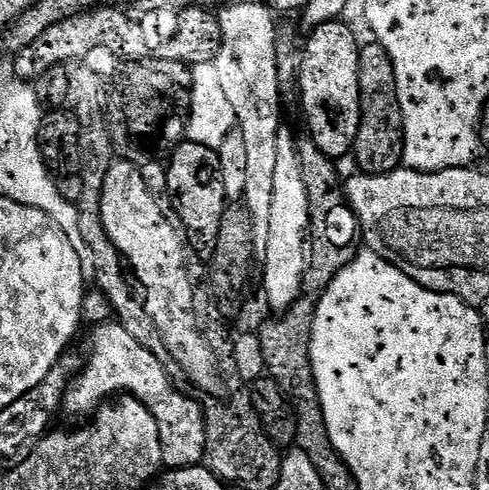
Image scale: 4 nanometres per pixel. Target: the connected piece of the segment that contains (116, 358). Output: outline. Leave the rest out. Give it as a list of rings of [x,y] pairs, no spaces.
[[[108,320],[100,322],[94,327],[91,334],[91,355],[87,354],[83,369],[79,371],[70,382],[67,394],[64,396],[62,413],[94,415],[100,406],[116,396],[130,396],[138,402],[143,402],[149,408],[149,412],[157,420],[159,435],[161,436],[161,448],[163,449],[164,467],[173,470],[184,470],[186,466],[197,466],[204,461],[206,452],[206,420],[202,405],[194,397],[186,396],[181,391],[175,390],[171,378],[167,375],[165,367],[159,363],[159,354],[154,350],[143,347],[118,321]]]

